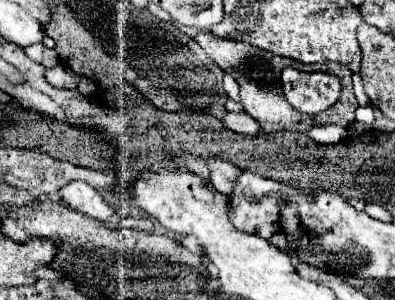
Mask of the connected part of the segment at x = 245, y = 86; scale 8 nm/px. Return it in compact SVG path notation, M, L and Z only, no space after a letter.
M211 32L197 34L195 42L217 62L217 66L223 72L231 72L231 76L239 82L241 104L247 110L247 114L251 114L261 124L263 130L267 130L267 132L305 130L309 126L311 118L303 116L301 112L295 112L295 108L291 108L291 104L287 104L283 90L281 90L281 72L287 66L295 66L293 60L287 60L283 56L255 48L251 44L245 44L245 42L213 36Z

